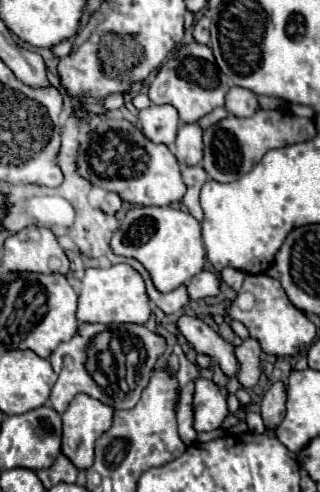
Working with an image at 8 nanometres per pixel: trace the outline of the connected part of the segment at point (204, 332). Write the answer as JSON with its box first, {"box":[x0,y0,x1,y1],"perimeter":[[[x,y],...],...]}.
{"box":[177,314,241,376],"perimeter":[[[181,314],[181,318],[177,320],[177,328],[179,328],[181,336],[185,336],[185,340],[197,352],[213,356],[213,360],[221,366],[221,370],[225,374],[233,376],[237,372],[237,358],[233,354],[233,348],[237,344],[241,344],[239,338],[235,338],[235,342],[229,344],[211,326],[207,326],[201,318],[191,318],[187,314]]]}

